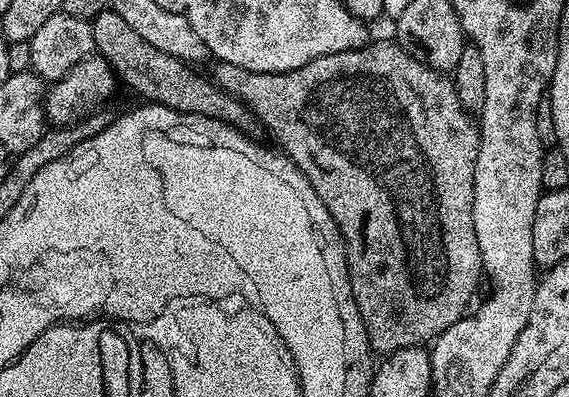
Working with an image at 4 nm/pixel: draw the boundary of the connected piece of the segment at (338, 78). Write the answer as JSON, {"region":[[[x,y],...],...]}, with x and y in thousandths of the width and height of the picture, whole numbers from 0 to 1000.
{"region":[[[692,101],[657,103],[631,123],[550,149],[536,159],[536,169],[522,169],[499,184],[431,179],[431,169],[409,169],[409,159],[387,154],[376,166],[380,174],[378,184],[374,181],[374,202],[402,239],[438,267],[459,315],[462,310],[476,325],[478,340],[483,343],[482,363],[531,431],[536,451],[543,451],[550,481],[557,481],[564,511],[571,511],[578,542],[599,582],[610,625],[606,683],[617,705],[617,748],[631,776],[627,798],[638,809],[643,866],[650,869],[661,892],[682,894],[705,884],[707,877],[749,872],[763,861],[766,849],[773,849],[784,829],[796,824],[796,814],[815,798],[822,786],[821,766],[835,748],[835,725],[840,723],[842,705],[851,705],[849,645],[838,622],[838,582],[831,582],[831,441],[842,388],[842,317],[831,302],[830,287],[810,270],[798,202],[787,186],[772,184],[766,174],[756,174],[726,149],[726,139],[714,134]]]}

